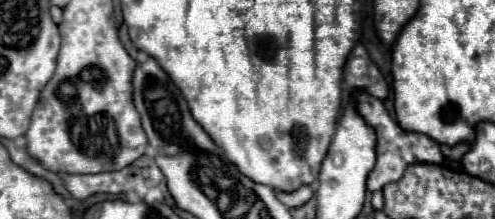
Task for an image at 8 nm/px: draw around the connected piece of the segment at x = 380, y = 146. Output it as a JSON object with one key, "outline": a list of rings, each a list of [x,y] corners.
{"outline":[[[354,89],[352,91],[352,101],[356,101],[356,111],[360,113],[360,117],[364,117],[364,121],[368,121],[368,125],[372,125],[372,129],[376,129],[376,165],[372,169],[372,173],[368,175],[368,191],[380,191],[386,183],[398,181],[400,177],[404,177],[408,165],[418,165],[418,163],[434,163],[434,165],[442,165],[446,159],[440,151],[440,145],[420,133],[404,133],[396,121],[388,115],[384,103],[372,95],[368,95],[362,89]]]}

